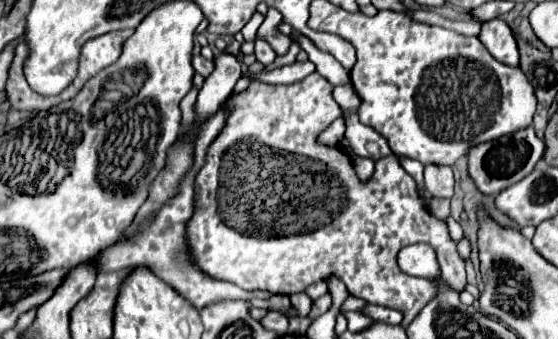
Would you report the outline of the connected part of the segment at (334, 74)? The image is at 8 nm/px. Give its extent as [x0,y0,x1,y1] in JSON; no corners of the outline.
[290,32,350,86]

